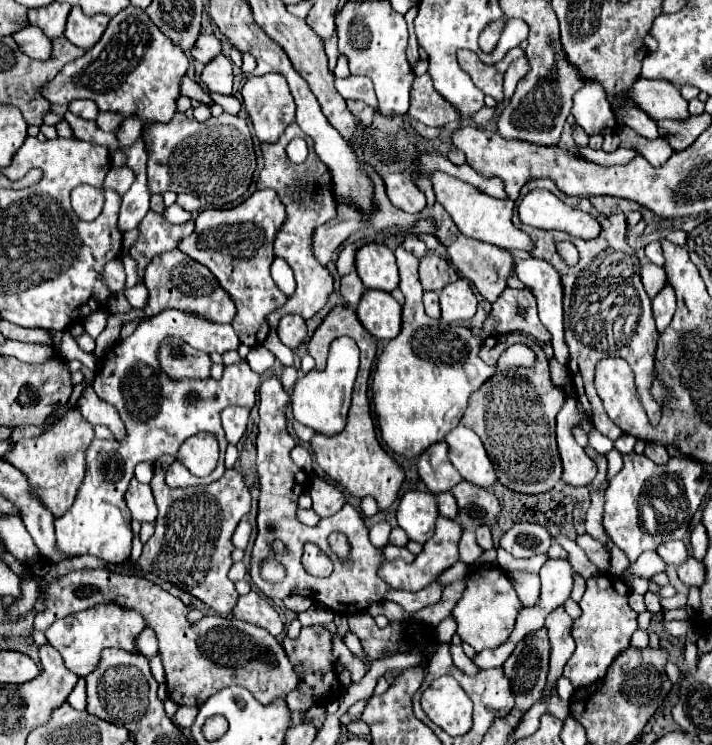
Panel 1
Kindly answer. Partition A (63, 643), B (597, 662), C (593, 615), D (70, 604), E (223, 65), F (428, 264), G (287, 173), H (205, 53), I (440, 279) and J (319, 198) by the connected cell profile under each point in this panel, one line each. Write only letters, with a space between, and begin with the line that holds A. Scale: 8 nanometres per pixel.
A
B C
D
E
F I
G J
H

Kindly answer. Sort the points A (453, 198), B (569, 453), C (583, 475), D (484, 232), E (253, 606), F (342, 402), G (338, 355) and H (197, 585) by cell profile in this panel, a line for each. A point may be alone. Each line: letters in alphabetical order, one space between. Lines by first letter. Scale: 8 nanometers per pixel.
A D
B C
E
F G
H

